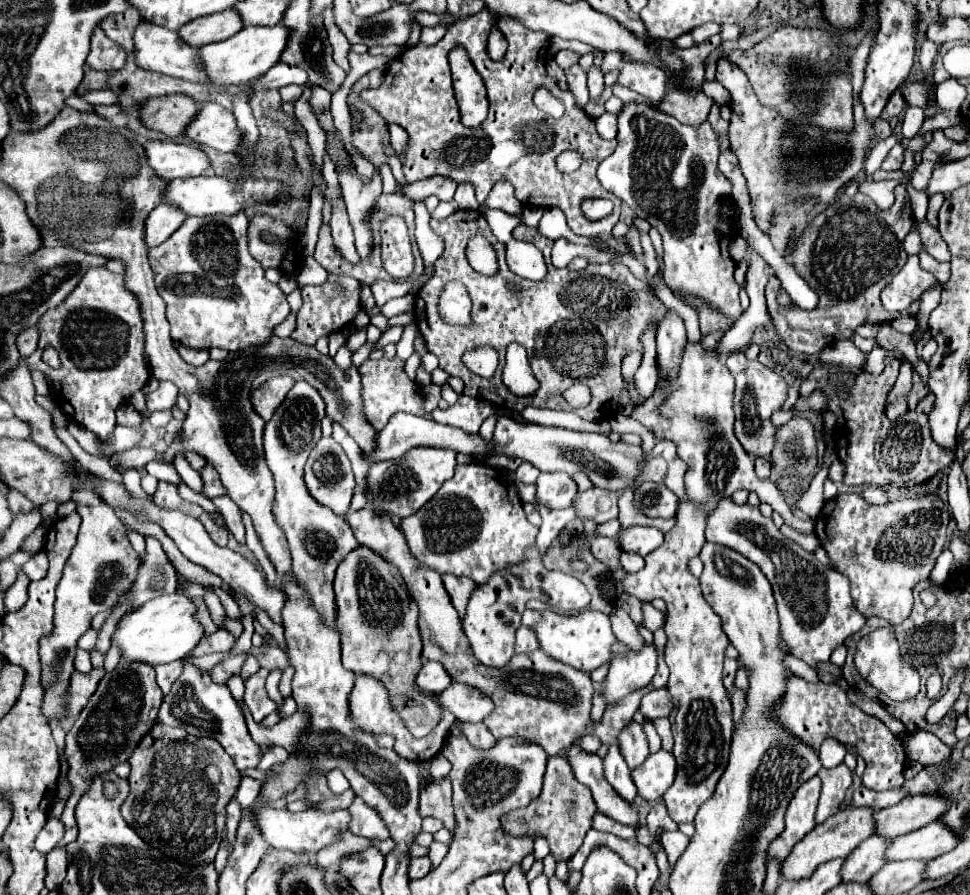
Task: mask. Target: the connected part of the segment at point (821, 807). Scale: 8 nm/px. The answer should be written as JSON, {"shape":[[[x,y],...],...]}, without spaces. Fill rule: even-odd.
{"shape":[[[840,764],[838,768],[832,770],[820,770],[818,776],[822,780],[822,794],[814,820],[816,824],[822,824],[828,816],[834,816],[834,812],[840,810],[846,790],[852,784],[852,772],[848,770],[848,766]]]}

